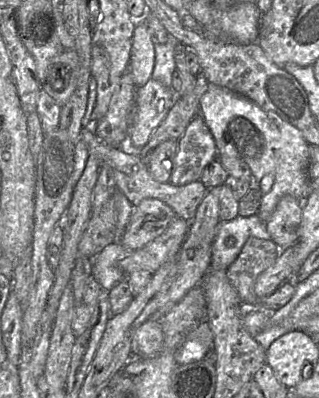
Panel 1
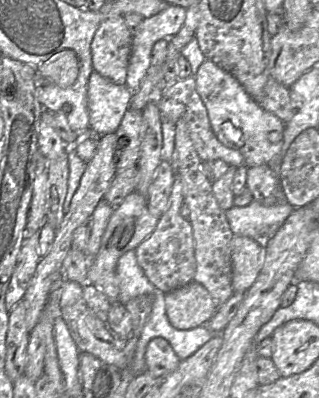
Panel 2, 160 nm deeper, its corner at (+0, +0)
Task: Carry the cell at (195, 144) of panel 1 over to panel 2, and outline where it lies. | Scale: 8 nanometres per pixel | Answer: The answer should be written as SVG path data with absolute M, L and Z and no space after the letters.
M175 171L167 208L159 217L154 231L135 248L139 266L150 282L165 294L193 281L196 272L192 226L190 221L180 214L183 204L182 183Z

